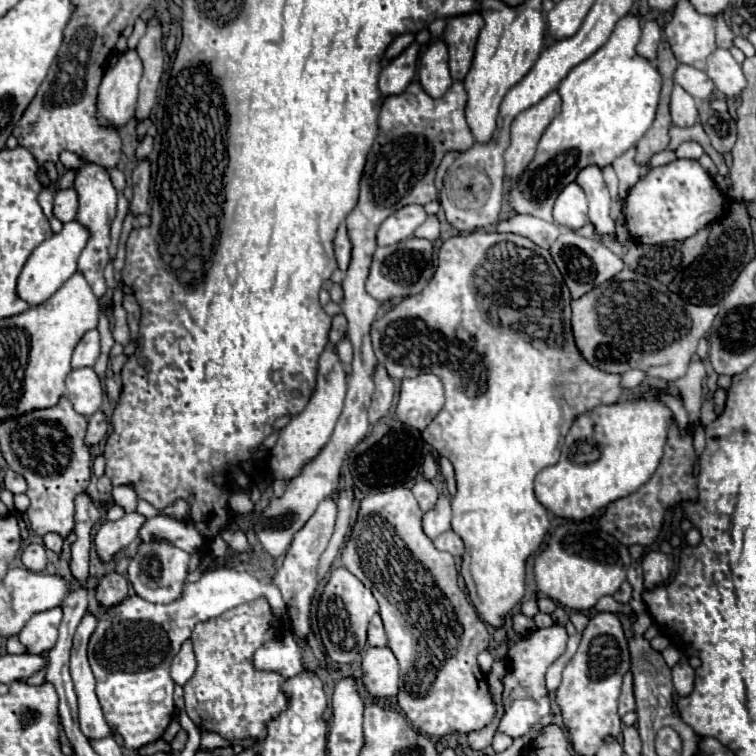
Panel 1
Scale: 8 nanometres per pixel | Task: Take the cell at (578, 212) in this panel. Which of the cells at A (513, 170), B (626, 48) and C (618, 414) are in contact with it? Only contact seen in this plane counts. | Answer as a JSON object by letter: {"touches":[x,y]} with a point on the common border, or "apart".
{"A":"apart","B":{"touches":[555,200]},"C":"apart"}

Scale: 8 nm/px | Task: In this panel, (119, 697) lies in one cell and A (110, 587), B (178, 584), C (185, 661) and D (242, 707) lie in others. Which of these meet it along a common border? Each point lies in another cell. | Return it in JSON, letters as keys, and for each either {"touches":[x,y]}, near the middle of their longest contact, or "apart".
{"A":{"touches":[118,603]},"B":{"touches":[162,603]},"C":{"touches":[173,658]},"D":{"touches":[239,605]}}

